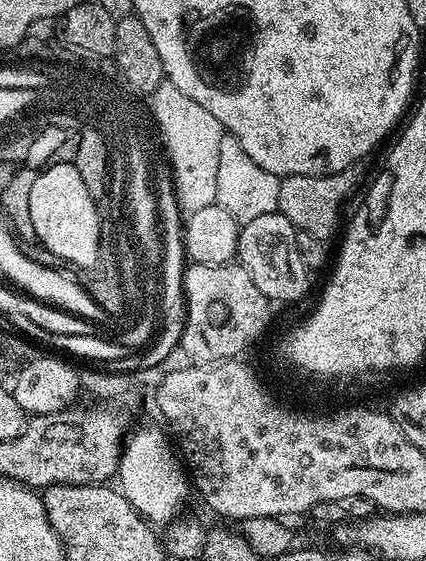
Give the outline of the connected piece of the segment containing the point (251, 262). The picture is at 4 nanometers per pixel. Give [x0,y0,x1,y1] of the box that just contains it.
[237,210,312,304]

